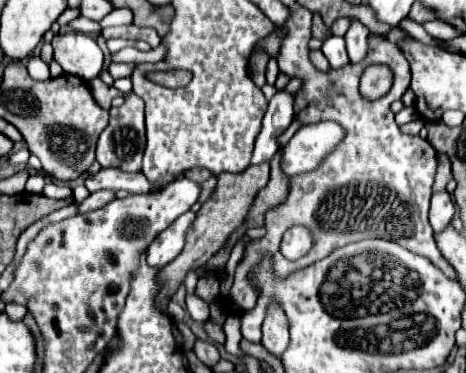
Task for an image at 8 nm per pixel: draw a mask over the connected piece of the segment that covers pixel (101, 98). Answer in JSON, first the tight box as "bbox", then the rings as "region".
{"bbox":[88,77,122,109],"region":[[[98,77],[94,81],[88,81],[90,83],[90,89],[92,89],[92,95],[94,95],[94,101],[102,107],[102,109],[110,109],[110,101],[118,95],[122,95],[116,87],[110,87],[106,83],[102,83]]]}

